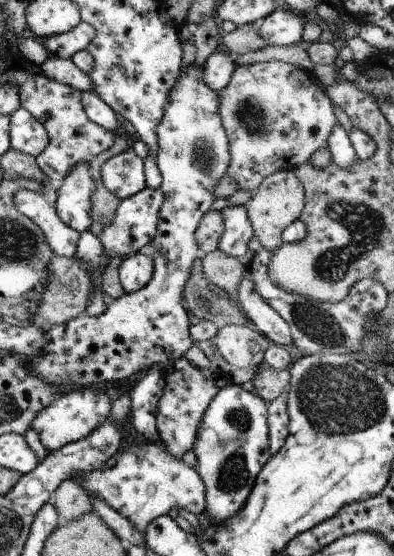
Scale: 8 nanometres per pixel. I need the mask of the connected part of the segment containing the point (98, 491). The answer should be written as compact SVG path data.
M160 438L155 443L147 440L145 442L146 444L131 446L125 452L119 451L115 467L73 477L89 495L103 499L105 504L127 518L144 536L146 528L157 516L175 515L179 508L186 508L199 515L207 508L207 491L197 471L186 466L181 459L176 459Z

